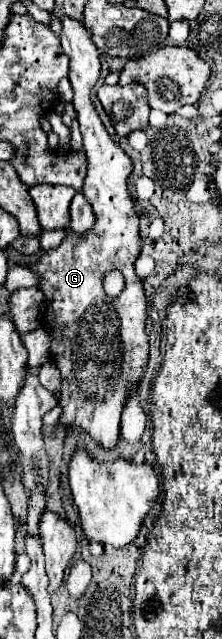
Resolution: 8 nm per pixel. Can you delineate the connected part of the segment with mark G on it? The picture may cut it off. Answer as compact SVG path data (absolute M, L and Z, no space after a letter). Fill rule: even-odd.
M63 16L61 18L61 48L71 58L71 70L69 80L73 86L73 106L77 110L77 120L81 124L83 134L83 152L87 156L87 178L83 184L83 194L89 200L89 204L95 210L95 226L87 234L75 234L70 229L66 230L65 240L59 248L43 252L41 260L31 266L41 278L39 290L45 294L47 300L47 312L45 322L53 330L53 342L51 342L51 358L55 366L61 370L61 400L63 416L59 420L61 426L77 426L85 432L89 432L103 448L113 448L119 438L119 426L121 426L121 412L123 404L127 400L127 394L133 384L141 380L141 374L147 366L149 356L149 340L145 334L145 294L143 294L143 282L135 276L135 258L141 252L141 238L139 238L139 218L135 212L135 204L131 200L127 178L133 170L131 158L111 140L107 134L93 102L91 102L91 90L99 80L101 74L101 62L97 46L91 42L91 34L87 34L87 26L81 22L75 22L73 18ZM107 270L119 270L125 276L125 290L117 298L109 298L103 290L103 274Z

